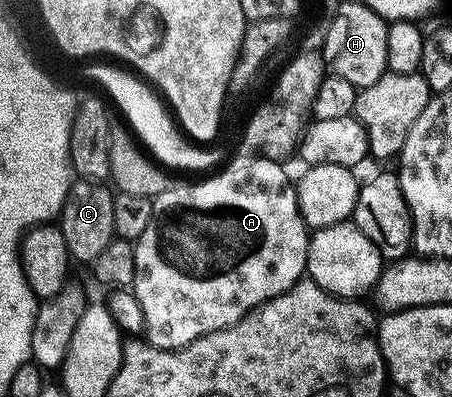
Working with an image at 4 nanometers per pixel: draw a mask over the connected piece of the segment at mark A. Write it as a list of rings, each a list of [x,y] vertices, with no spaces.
[[[263,157],[242,158],[244,159],[234,160],[225,171],[217,170],[215,173],[209,174],[209,179],[204,179],[201,183],[184,183],[181,187],[169,186],[168,190],[152,200],[154,217],[150,217],[150,225],[146,228],[146,233],[142,233],[142,237],[135,240],[134,243],[136,248],[134,281],[130,290],[132,294],[138,297],[138,305],[142,305],[143,334],[146,336],[147,342],[156,347],[161,347],[167,351],[177,351],[179,347],[185,347],[198,341],[198,337],[206,337],[206,333],[226,329],[237,323],[247,311],[253,311],[254,308],[261,307],[266,300],[286,293],[305,274],[308,266],[310,229],[304,224],[304,219],[300,216],[293,180],[288,180],[287,173],[280,168],[281,164],[277,160]]]

